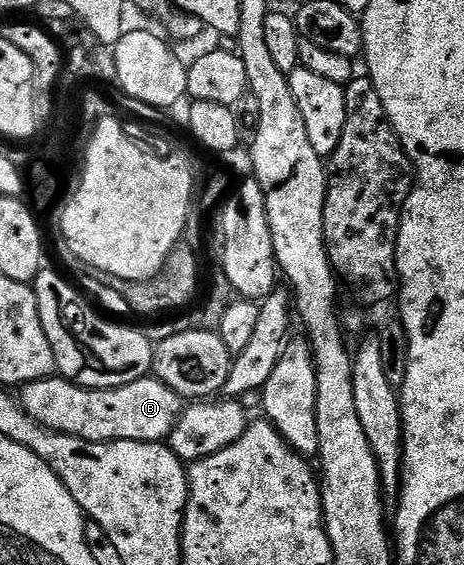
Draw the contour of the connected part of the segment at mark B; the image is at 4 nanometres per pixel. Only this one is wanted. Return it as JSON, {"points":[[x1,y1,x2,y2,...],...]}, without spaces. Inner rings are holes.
{"points":[[50,377,24,384,20,388,19,398,25,412,47,429,92,443,110,443,116,439,139,441,143,445,160,443,168,440,183,410,182,396,176,395,156,377,146,377,102,391,80,387,68,379]]}

